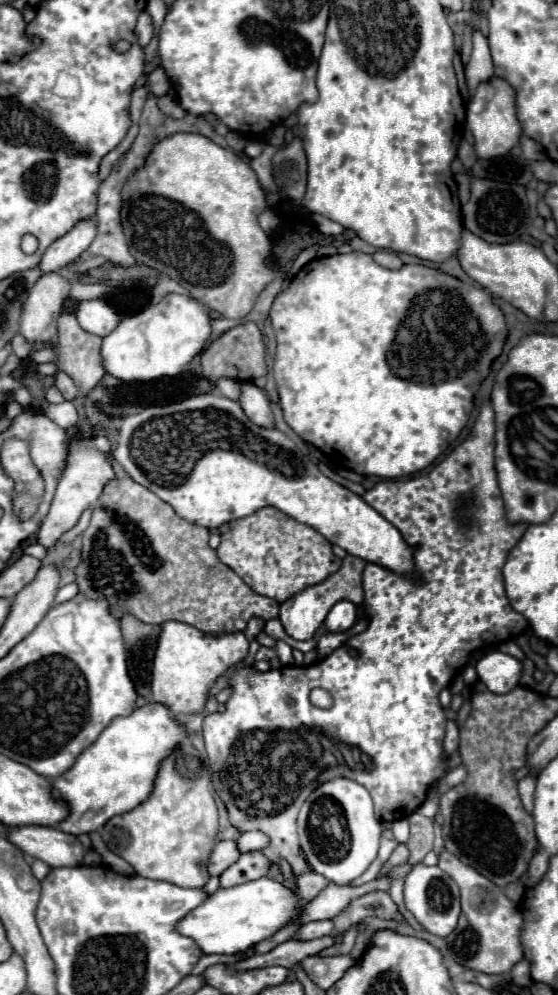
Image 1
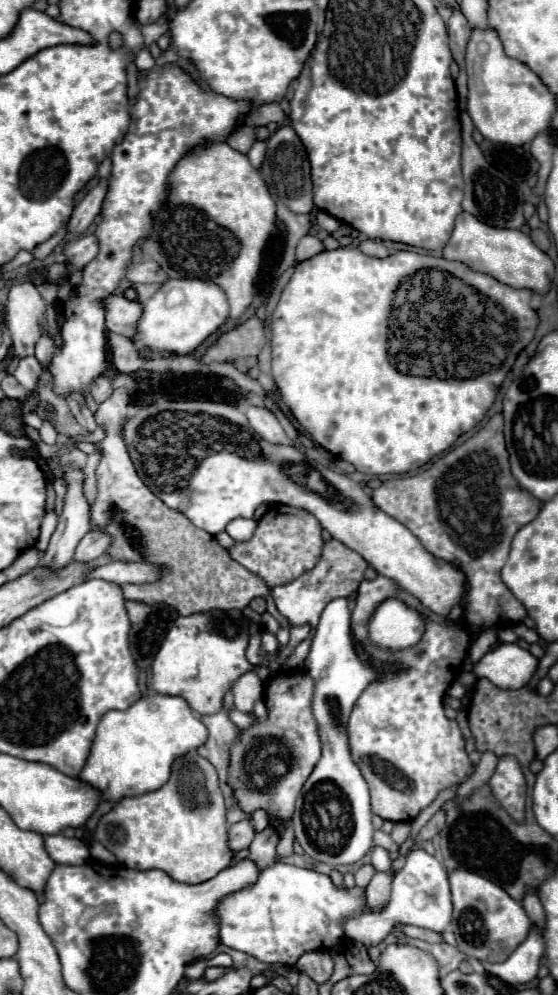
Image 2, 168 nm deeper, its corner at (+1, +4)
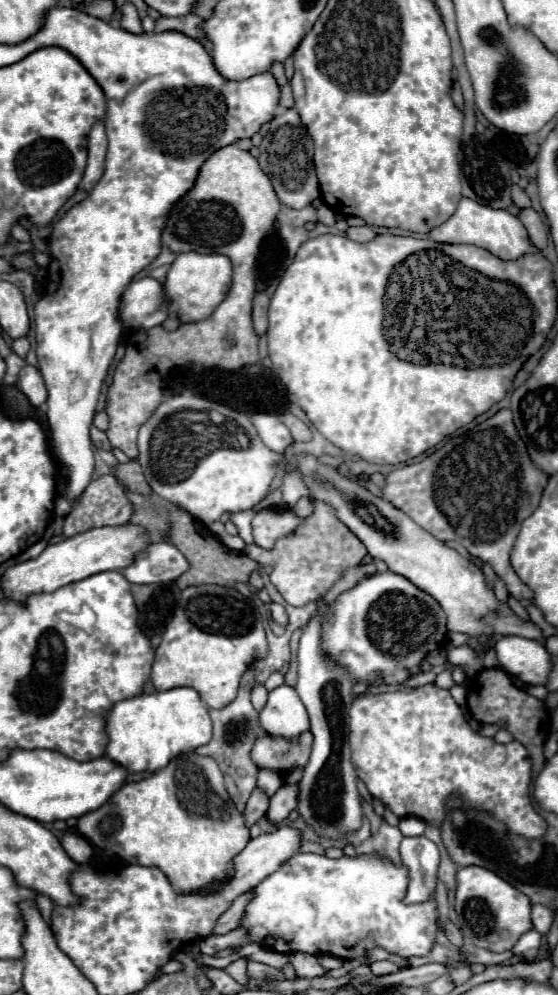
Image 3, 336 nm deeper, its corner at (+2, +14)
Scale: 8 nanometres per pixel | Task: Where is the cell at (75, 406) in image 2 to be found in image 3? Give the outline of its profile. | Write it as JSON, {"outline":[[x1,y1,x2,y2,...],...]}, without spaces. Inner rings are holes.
{"outline":[[91,425,91,439,93,439,93,445,95,445,97,449,111,449,111,443,109,443,109,439,105,437,105,431,97,429,95,425]]}

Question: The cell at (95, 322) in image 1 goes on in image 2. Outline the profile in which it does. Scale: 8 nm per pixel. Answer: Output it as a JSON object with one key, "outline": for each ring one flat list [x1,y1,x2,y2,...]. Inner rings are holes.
{"outline":[[110,295,104,301,104,307,108,331,132,339,132,335,136,335,136,323,140,319,140,301,128,301,124,295]]}

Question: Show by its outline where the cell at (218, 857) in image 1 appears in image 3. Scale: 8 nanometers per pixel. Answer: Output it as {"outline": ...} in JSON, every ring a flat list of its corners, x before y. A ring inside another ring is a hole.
{"outline":[[255,789,247,801,247,807,243,811,243,819,245,819,245,825,251,827,255,825,267,811,267,805,269,805,269,797,261,791,261,789]]}

